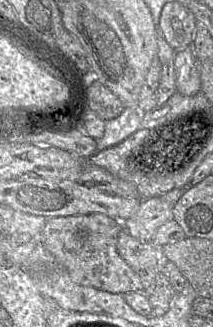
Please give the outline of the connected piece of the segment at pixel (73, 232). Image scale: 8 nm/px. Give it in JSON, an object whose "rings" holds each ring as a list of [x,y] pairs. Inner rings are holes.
{"rings":[[[101,213],[52,217],[45,223],[43,243],[77,284],[116,294],[144,293],[140,276],[117,252],[117,237],[122,228],[122,222]]]}

